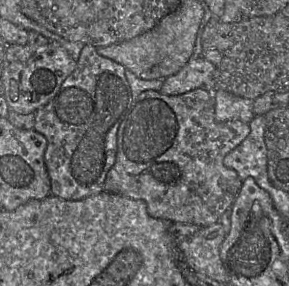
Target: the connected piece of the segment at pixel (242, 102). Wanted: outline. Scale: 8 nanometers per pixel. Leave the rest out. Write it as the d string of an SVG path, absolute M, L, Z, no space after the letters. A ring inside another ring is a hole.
M221 89L214 90L213 95L217 122L239 120L249 123L255 116L252 110L253 100L235 96Z

